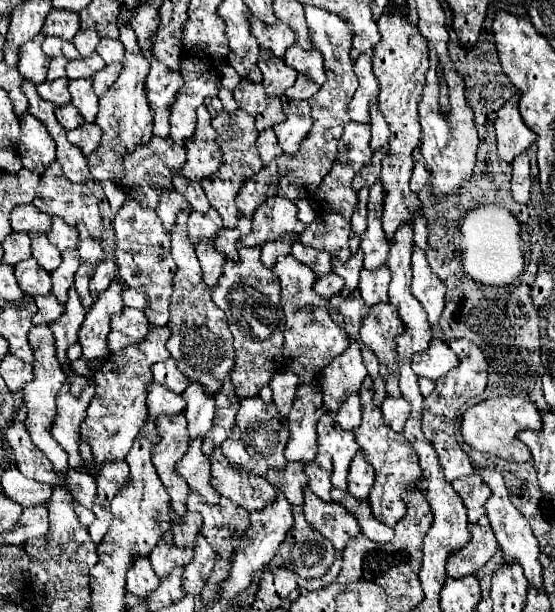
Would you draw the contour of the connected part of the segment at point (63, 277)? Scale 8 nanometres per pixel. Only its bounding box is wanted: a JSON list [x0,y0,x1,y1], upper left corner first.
[51,252,79,304]

